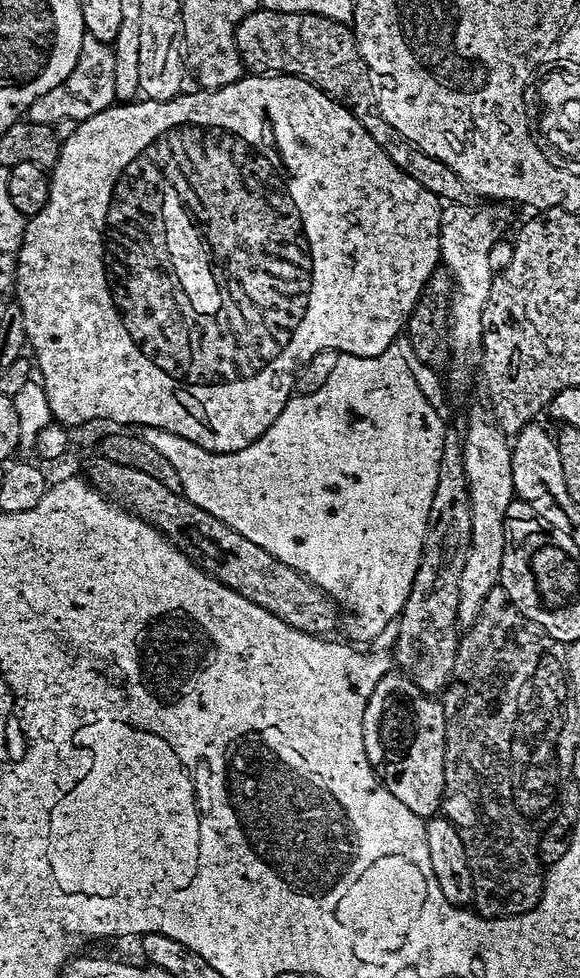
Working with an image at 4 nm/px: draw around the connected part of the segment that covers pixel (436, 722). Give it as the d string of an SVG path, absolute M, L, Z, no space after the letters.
M399 670L388 672L376 683L364 711L362 734L370 766L386 790L421 818L437 815L444 800L446 724L441 701L424 693Z

